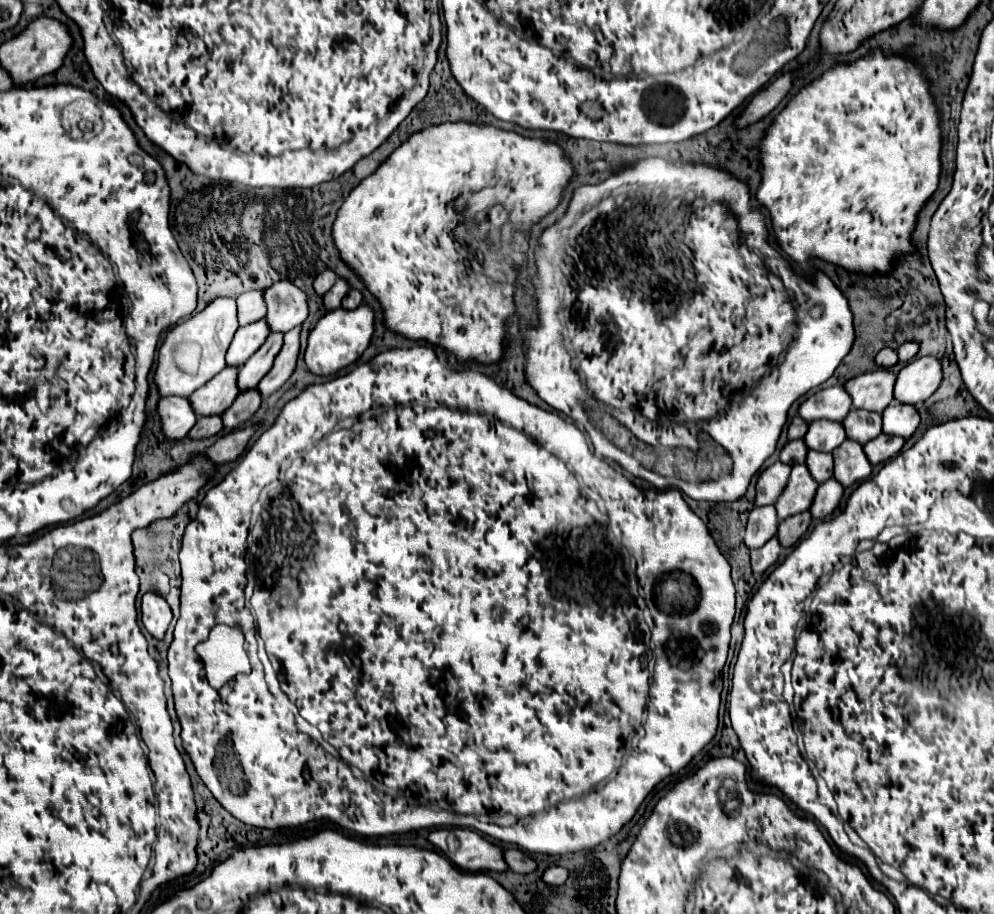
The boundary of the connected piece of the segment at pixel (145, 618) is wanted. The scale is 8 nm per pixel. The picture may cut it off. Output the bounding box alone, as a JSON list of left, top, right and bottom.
[142,592,172,640]

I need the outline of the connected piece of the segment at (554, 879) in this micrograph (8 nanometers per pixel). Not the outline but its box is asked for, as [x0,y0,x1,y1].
[542,866,568,884]

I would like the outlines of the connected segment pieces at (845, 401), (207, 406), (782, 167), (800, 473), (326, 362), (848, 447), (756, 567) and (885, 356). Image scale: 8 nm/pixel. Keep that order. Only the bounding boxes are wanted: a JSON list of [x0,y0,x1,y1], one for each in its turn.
[[798,386,852,422],[190,368,240,416],[756,50,940,272],[776,464,816,520],[304,304,376,376],[834,440,872,486],[752,538,782,574],[876,348,898,368]]

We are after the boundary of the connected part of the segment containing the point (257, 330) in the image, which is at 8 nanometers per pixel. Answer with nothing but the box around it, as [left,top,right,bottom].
[226,318,268,366]

